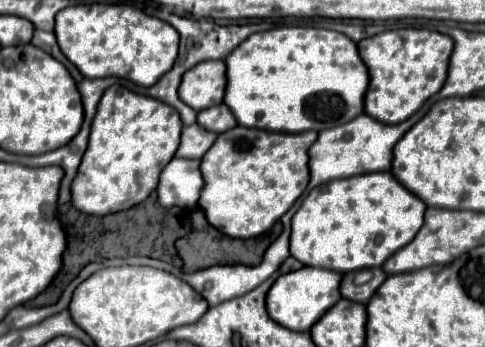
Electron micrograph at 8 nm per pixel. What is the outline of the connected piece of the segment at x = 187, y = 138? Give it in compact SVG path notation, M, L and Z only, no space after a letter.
M189 125L189 127L183 127L183 133L181 133L181 143L179 143L179 149L177 149L177 157L187 157L187 159L199 159L207 153L207 149L215 143L217 135L203 129L201 125Z

